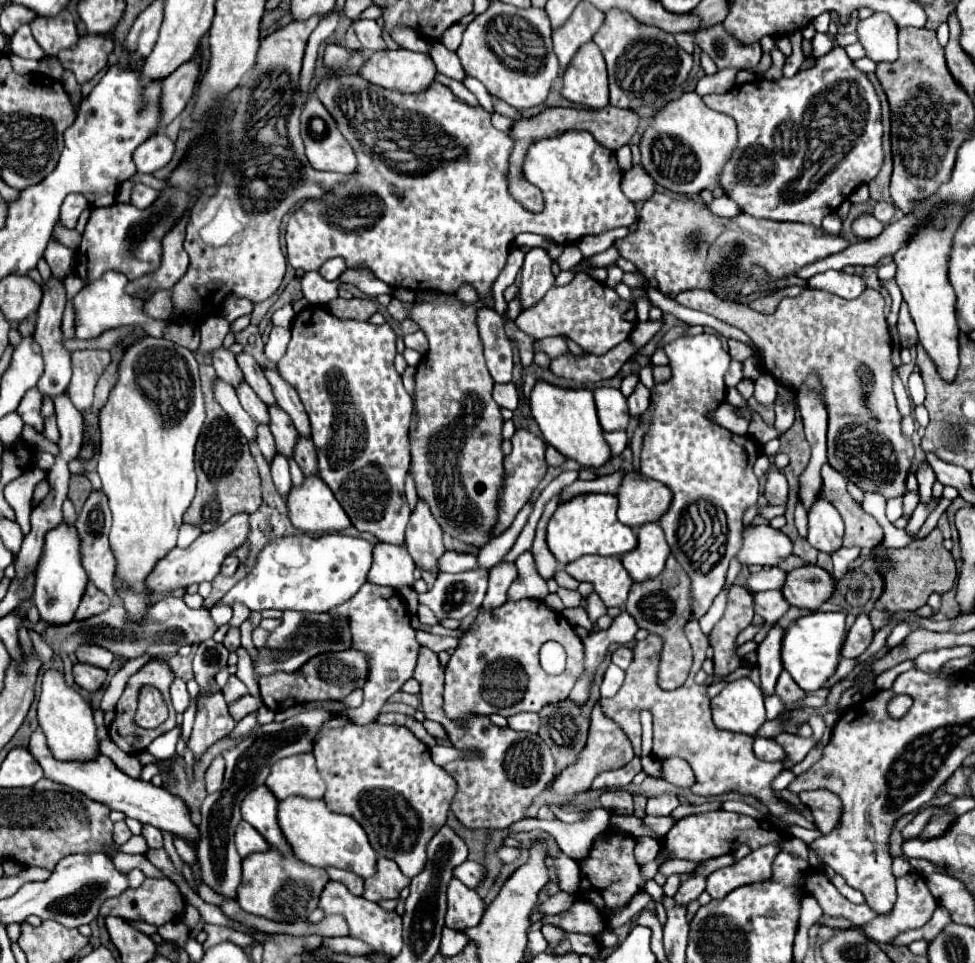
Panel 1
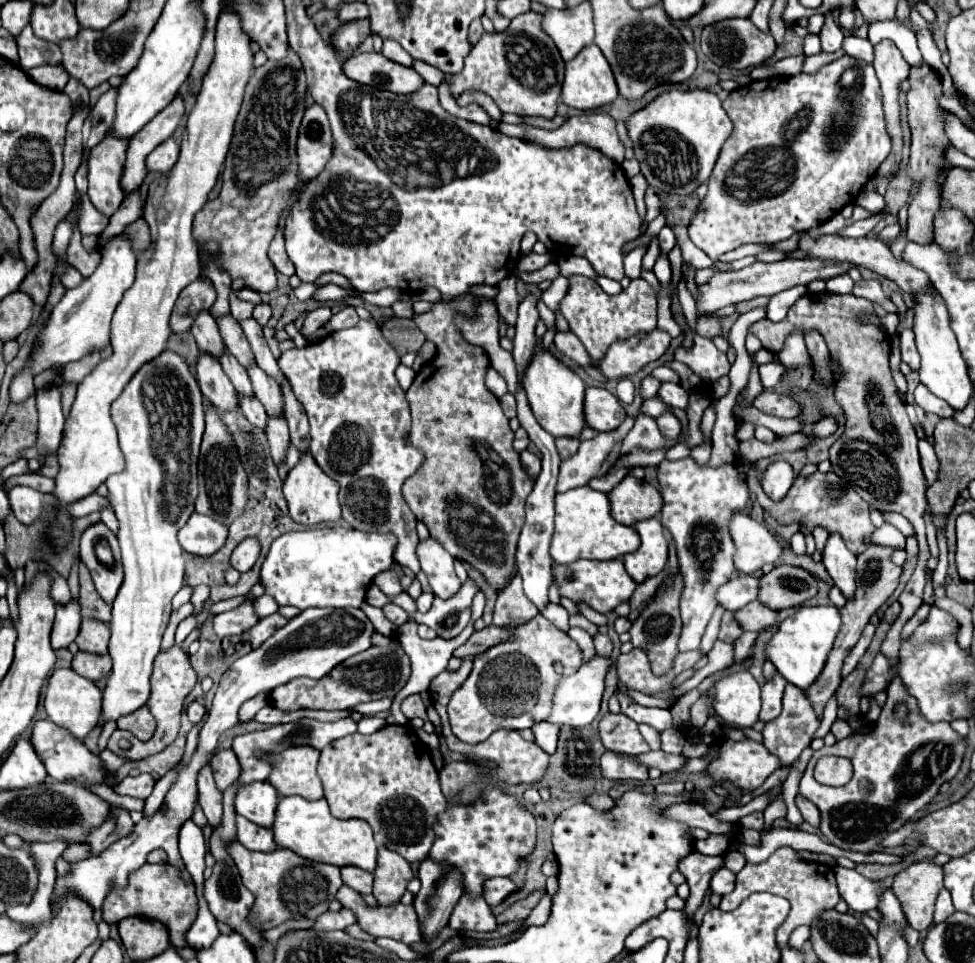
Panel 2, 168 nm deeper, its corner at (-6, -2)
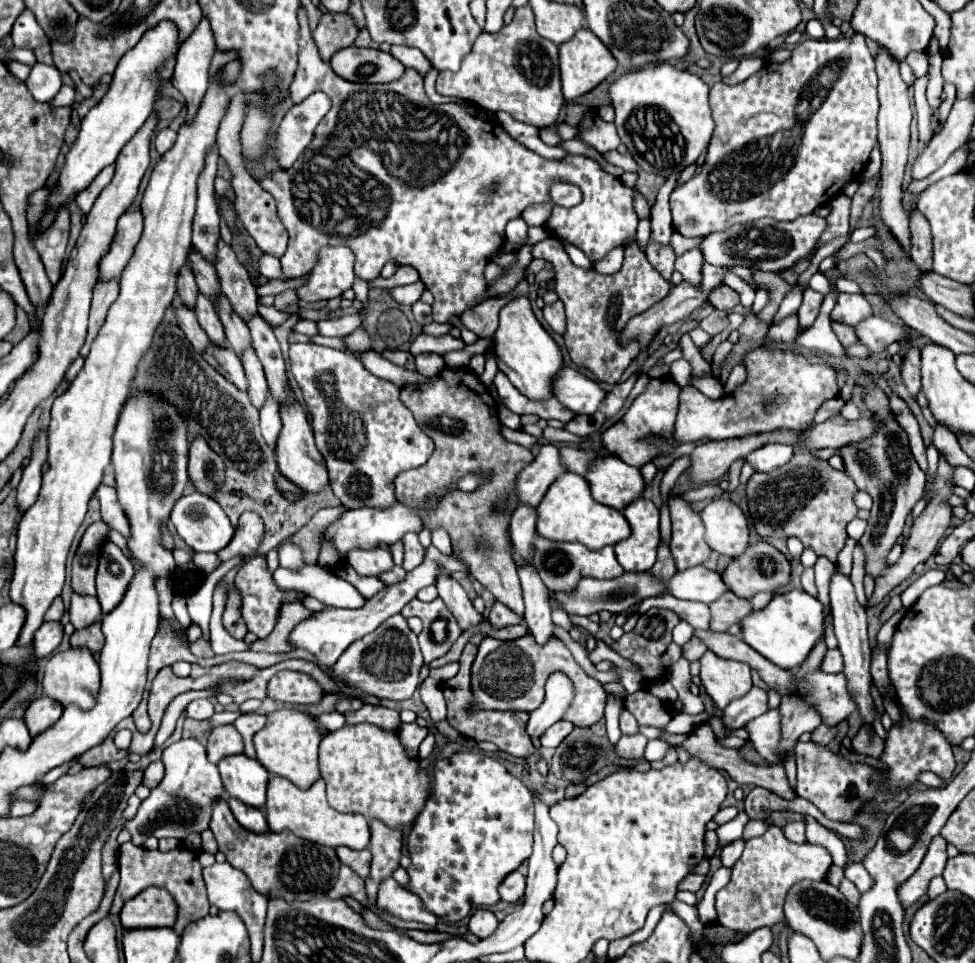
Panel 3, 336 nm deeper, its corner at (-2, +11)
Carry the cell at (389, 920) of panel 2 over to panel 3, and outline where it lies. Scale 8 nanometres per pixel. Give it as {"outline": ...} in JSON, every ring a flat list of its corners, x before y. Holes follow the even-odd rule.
{"outline":[[392,876,384,878,380,882,378,906,402,920,416,920,416,922,424,922,428,926,438,924,438,918,428,914,426,908,420,908,420,900,416,900,416,896,412,896,412,892,408,894]]}

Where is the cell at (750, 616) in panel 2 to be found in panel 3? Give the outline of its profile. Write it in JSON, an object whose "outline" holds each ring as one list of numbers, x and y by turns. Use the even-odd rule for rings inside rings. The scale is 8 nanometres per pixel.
{"outline":[[724,592,716,602,710,604,710,628,714,632,726,632,732,624,738,624,744,616,752,612,750,600,738,598,732,592]]}

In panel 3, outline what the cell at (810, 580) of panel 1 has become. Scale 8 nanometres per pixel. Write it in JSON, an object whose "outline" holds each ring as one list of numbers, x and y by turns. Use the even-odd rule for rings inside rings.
{"outline":[[758,540,754,544,748,544,746,550,736,556,722,572,722,580,724,584,740,598,750,600,756,592,760,590,770,590,776,592,776,588,786,586,790,580,790,562,786,560,786,556,782,552,778,552,772,544,768,544,766,540]]}

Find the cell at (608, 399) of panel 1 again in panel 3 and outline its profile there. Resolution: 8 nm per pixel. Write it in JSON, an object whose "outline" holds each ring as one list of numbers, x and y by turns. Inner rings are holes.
{"outline":[[564,366,552,380,552,394,574,414,594,414,606,392,584,374]]}

